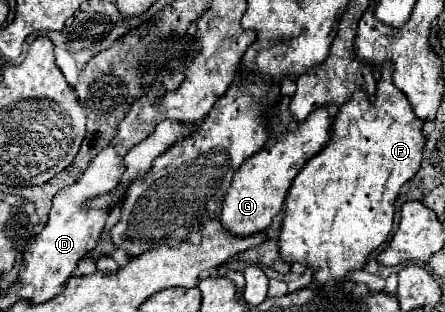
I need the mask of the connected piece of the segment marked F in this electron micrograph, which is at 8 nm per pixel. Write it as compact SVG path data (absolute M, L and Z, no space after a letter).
M383 64L381 78L377 80L375 102L369 104L365 90L357 90L349 104L341 106L331 126L331 136L323 150L315 154L293 180L285 198L283 224L279 234L279 254L289 264L305 264L313 268L313 284L333 292L345 282L345 276L367 264L369 254L387 240L395 200L401 186L413 178L421 164L421 152L425 138L421 134L423 122L415 116L405 94L391 80L391 64Z

